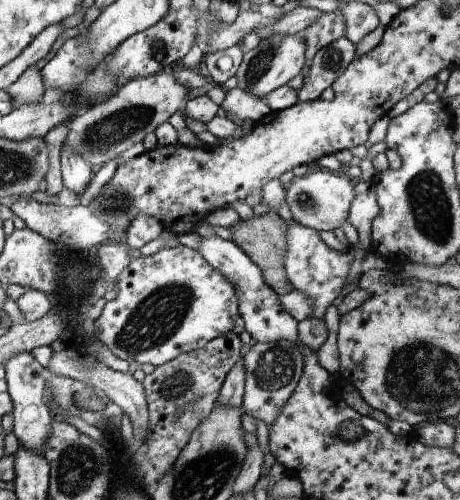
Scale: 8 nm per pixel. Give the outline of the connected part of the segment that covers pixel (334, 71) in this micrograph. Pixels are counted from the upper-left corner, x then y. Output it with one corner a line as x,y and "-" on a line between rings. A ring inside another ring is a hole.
345,35
317,51
309,73
298,91
298,101
308,102
321,97
327,87
333,87
347,66
354,60
356,45

